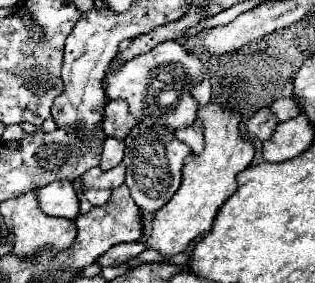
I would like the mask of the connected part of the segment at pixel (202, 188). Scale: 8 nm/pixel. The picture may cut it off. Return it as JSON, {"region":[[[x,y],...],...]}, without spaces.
{"region":[[[224,97],[214,99],[198,111],[198,117],[204,123],[204,151],[200,157],[188,157],[180,189],[154,215],[152,235],[148,237],[146,245],[158,249],[164,255],[182,253],[198,235],[208,233],[212,229],[212,221],[218,207],[236,191],[236,173],[246,169],[254,157],[252,141],[242,137],[238,131],[240,115],[220,105],[224,101]]]}

